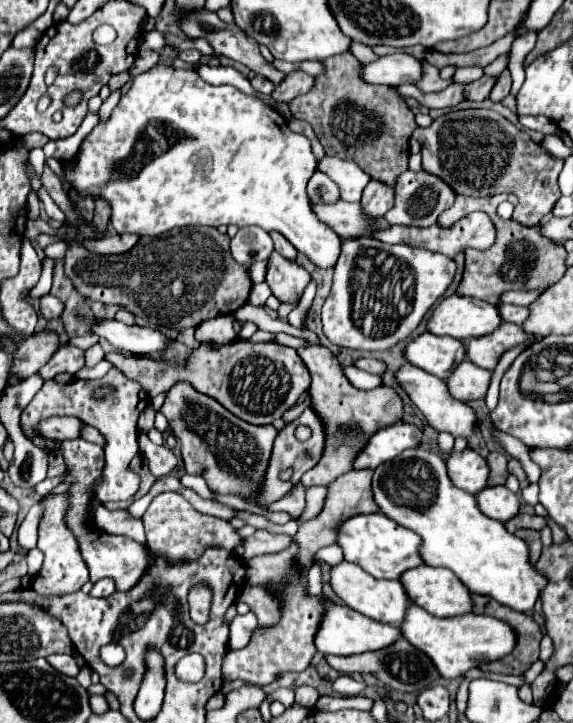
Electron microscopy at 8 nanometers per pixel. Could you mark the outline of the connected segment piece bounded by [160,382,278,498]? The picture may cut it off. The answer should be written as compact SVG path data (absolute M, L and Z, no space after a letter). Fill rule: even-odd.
M176 382L160 408L170 430L180 440L184 468L188 474L202 476L212 492L232 494L238 498L258 498L260 488L272 456L272 446L278 430L268 426L254 426L232 412L228 412L214 398L200 394L190 382Z

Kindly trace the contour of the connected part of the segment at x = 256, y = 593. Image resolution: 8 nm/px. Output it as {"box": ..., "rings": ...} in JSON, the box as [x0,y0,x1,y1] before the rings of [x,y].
{"box":[238,586,276,626],"rings":[[[242,586],[238,592],[238,600],[246,602],[250,610],[258,616],[258,626],[266,626],[276,622],[276,602],[264,594],[264,590],[254,586]]]}

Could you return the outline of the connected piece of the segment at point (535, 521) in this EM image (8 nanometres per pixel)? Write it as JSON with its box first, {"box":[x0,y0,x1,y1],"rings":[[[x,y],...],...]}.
{"box":[506,514,548,532],"rings":[[[516,514],[516,518],[508,520],[506,522],[506,528],[510,532],[518,530],[518,528],[532,528],[532,530],[542,530],[546,528],[548,522],[544,516],[538,516],[538,514]]]}

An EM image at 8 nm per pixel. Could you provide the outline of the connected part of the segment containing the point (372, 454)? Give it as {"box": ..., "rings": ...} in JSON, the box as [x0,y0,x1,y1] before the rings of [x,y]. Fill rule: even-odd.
{"box":[356,422,422,470],"rings":[[[396,422],[396,426],[388,426],[372,436],[372,442],[368,442],[364,454],[356,458],[356,470],[362,468],[376,468],[392,458],[396,458],[400,452],[408,448],[416,448],[422,442],[422,430],[418,430],[410,422]]]}

